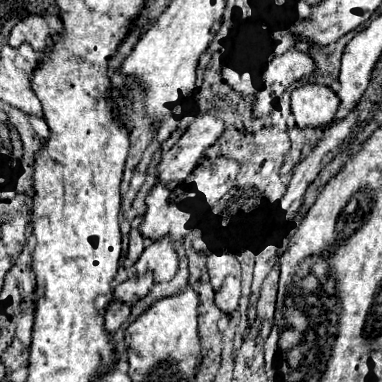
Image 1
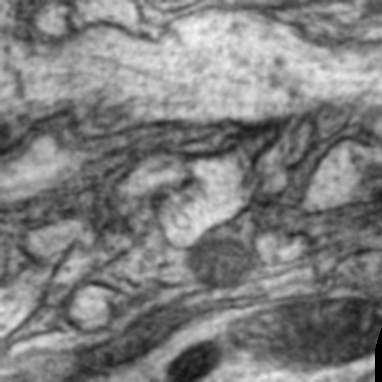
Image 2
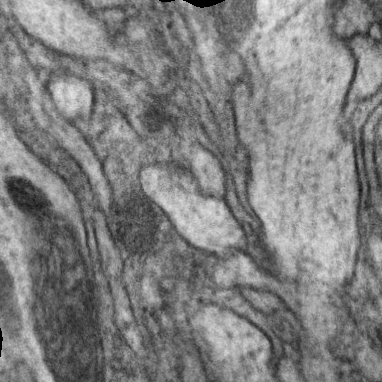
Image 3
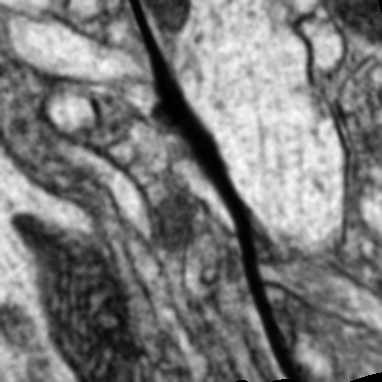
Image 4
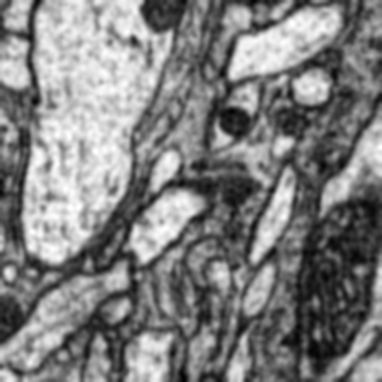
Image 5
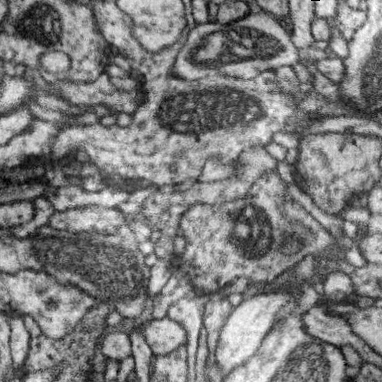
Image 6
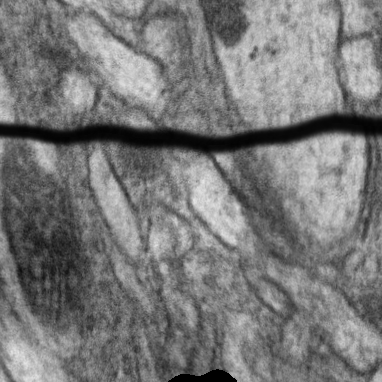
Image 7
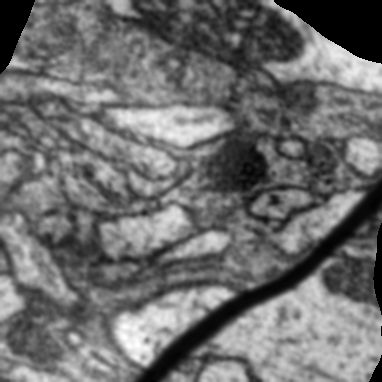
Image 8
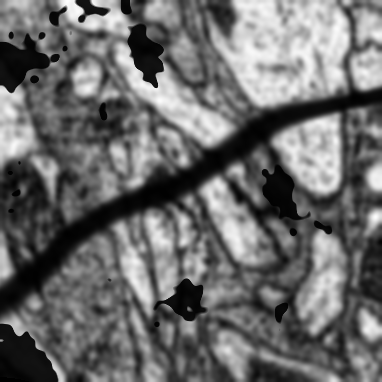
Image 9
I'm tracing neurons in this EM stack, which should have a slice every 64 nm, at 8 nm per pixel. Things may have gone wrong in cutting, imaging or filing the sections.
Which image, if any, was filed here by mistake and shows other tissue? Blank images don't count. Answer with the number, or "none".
6

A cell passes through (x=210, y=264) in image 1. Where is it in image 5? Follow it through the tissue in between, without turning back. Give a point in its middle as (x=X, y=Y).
(x=209, y=248)

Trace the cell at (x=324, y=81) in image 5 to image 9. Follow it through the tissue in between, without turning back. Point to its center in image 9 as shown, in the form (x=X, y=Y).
(x=87, y=75)

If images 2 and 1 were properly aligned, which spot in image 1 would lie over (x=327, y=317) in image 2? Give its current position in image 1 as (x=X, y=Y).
(x=295, y=334)

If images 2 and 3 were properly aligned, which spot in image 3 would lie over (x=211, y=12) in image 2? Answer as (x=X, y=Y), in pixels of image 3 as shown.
(x=354, y=194)

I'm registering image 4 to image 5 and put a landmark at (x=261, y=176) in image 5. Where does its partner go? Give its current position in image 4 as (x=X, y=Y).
(x=152, y=170)

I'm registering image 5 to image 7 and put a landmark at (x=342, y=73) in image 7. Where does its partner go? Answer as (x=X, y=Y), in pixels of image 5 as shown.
(x=32, y=62)

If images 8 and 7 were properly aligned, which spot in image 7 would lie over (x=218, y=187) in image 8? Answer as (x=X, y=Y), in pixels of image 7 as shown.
(x=165, y=160)

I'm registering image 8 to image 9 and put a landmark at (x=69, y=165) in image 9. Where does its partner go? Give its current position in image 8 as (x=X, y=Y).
(x=293, y=98)

